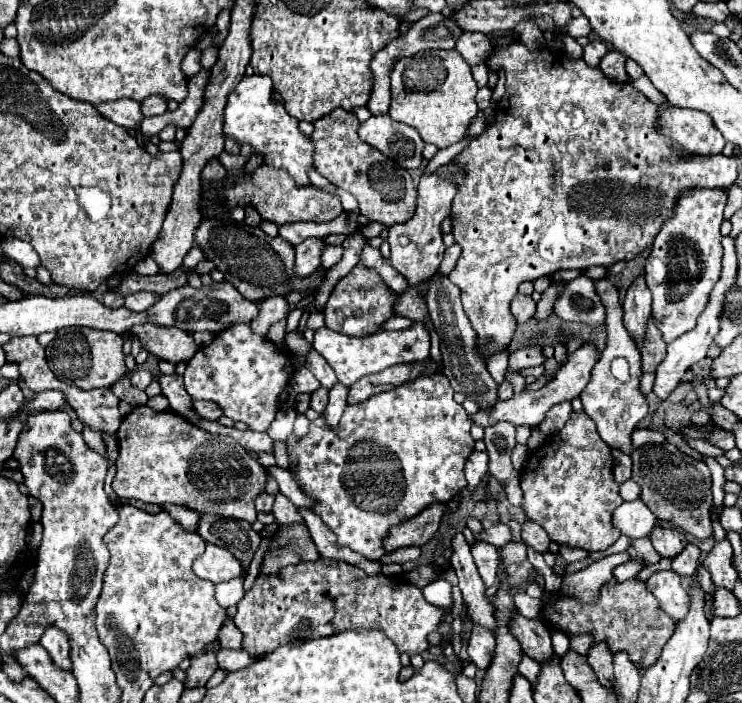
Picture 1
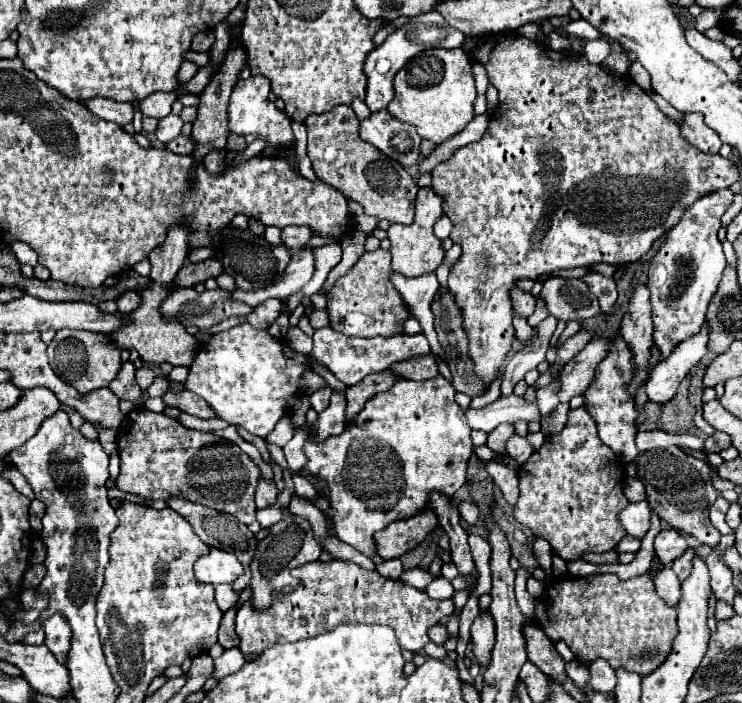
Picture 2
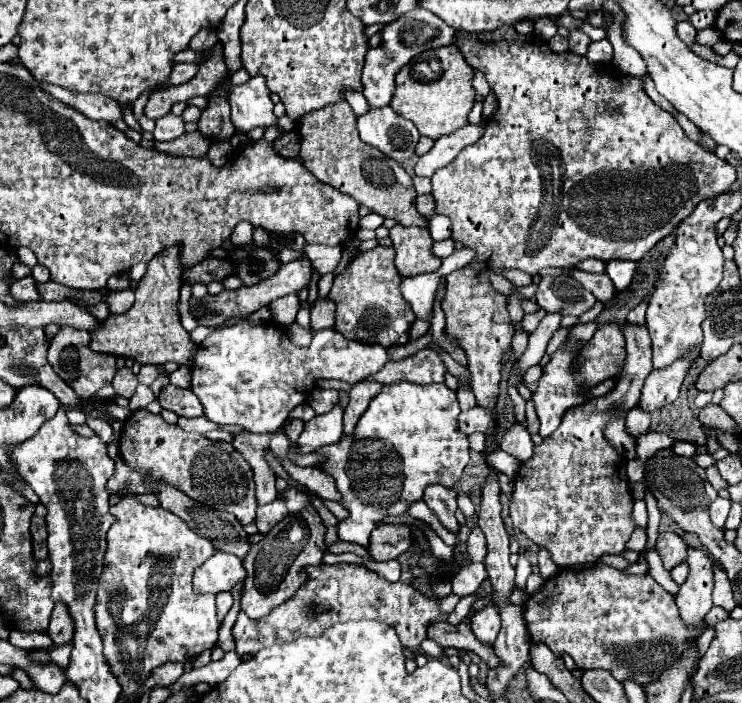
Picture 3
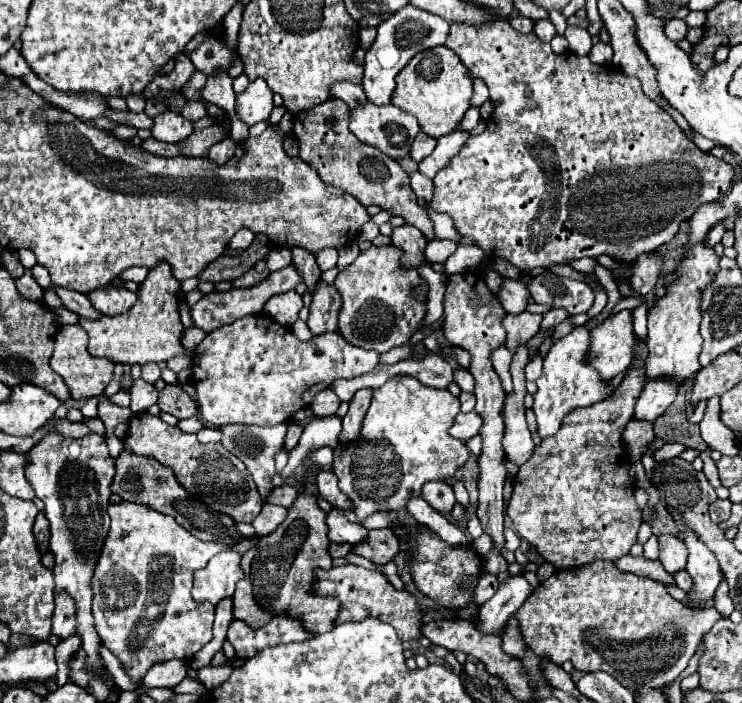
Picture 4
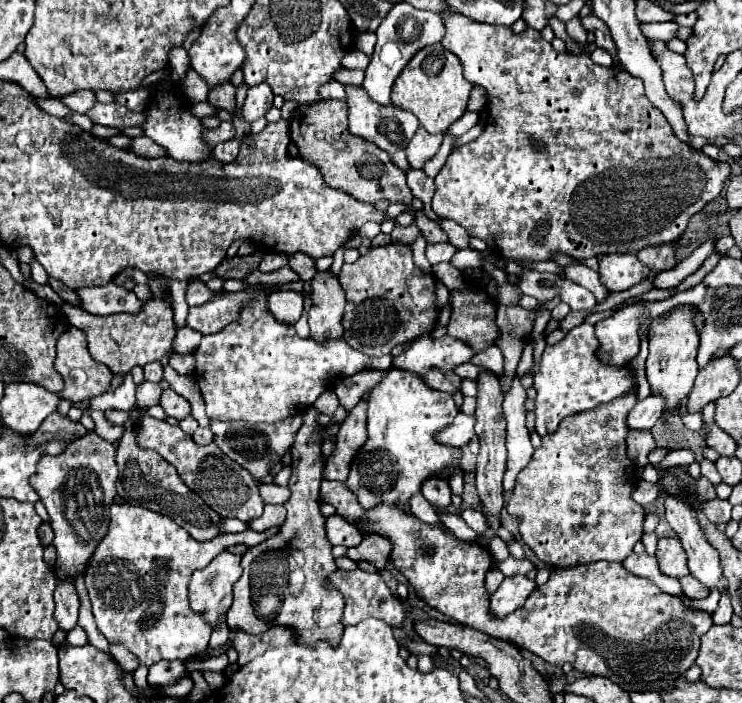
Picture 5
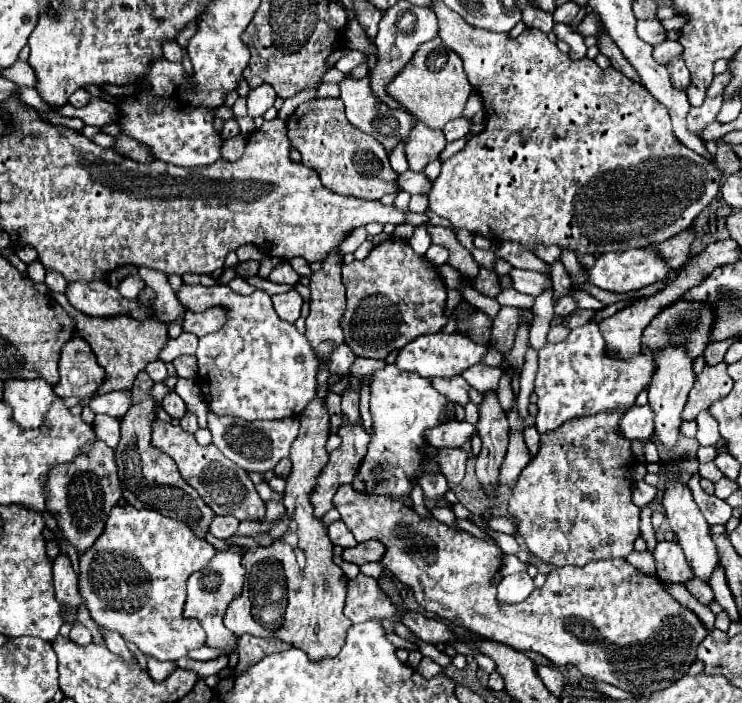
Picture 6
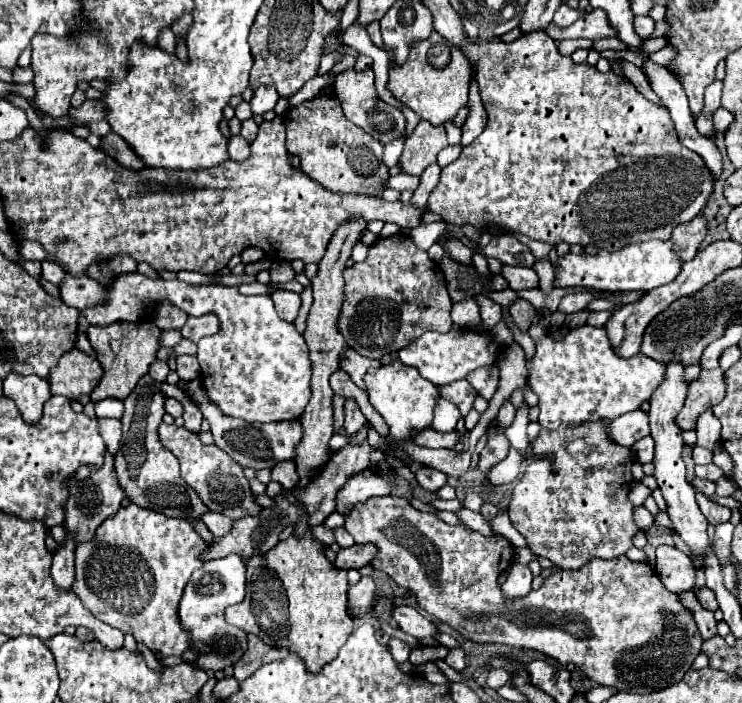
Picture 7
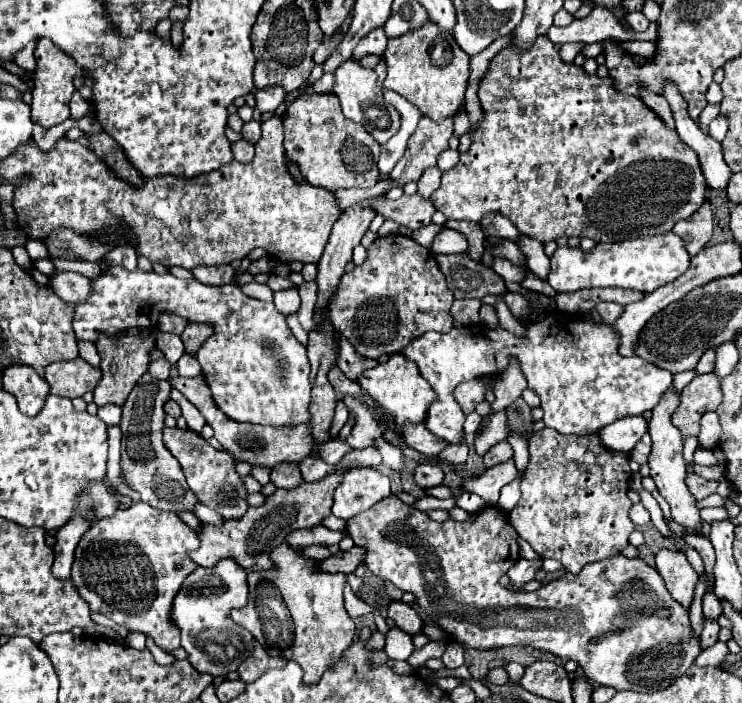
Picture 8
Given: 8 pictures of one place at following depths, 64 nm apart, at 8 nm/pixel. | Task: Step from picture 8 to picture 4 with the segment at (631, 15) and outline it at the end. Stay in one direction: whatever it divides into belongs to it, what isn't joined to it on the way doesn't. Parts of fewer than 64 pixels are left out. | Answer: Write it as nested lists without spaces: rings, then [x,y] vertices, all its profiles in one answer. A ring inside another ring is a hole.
[[[668,20],[664,24],[664,34],[670,36],[670,40],[682,40],[686,36],[686,22],[684,20]]]

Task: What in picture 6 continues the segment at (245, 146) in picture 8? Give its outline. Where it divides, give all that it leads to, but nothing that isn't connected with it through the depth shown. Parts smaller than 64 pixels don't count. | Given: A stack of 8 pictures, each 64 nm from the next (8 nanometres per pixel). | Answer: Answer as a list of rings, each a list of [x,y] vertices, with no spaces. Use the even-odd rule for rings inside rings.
[[[234,136],[234,138],[224,140],[224,146],[222,146],[222,158],[230,160],[230,162],[240,160],[240,156],[244,154],[244,144],[246,144],[246,138],[244,138],[244,136]]]

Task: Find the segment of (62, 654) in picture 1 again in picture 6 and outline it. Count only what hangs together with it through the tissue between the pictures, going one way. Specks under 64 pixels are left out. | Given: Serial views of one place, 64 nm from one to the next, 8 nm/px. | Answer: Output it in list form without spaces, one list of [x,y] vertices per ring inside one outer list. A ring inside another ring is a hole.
[[[58,554],[52,562],[52,576],[54,576],[54,590],[56,590],[56,598],[60,602],[68,604],[68,614],[66,614],[66,622],[74,624],[76,620],[76,608],[80,606],[80,594],[78,594],[78,576],[72,568],[72,562],[66,554]]]

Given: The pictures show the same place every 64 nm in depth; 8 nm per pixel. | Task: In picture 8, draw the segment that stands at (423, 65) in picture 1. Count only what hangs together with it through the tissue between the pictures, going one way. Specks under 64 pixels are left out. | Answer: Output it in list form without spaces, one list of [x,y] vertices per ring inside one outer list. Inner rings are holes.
[[[428,22],[418,32],[408,32],[400,38],[390,38],[386,52],[384,88],[398,92],[420,108],[434,122],[454,116],[464,104],[464,92],[470,76],[470,56],[460,50],[452,36],[444,36],[436,24]]]

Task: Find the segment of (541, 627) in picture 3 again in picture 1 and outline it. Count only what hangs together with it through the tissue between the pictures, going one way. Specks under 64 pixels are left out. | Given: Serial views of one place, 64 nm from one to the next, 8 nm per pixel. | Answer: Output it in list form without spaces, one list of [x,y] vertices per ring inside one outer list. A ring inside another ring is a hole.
[[[612,578],[600,588],[598,600],[594,604],[580,604],[568,594],[554,592],[548,598],[554,608],[542,610],[546,618],[544,622],[550,624],[552,630],[562,630],[566,636],[580,636],[580,632],[592,632],[592,646],[606,642],[612,654],[628,652],[632,664],[636,668],[644,664],[646,670],[660,658],[664,644],[674,632],[674,624],[670,616],[664,616],[664,612],[660,612],[660,604],[656,604],[656,598],[652,596],[652,592],[648,592],[648,588],[644,588],[644,584],[646,582],[638,578],[630,578],[626,582],[616,582],[616,578]]]

